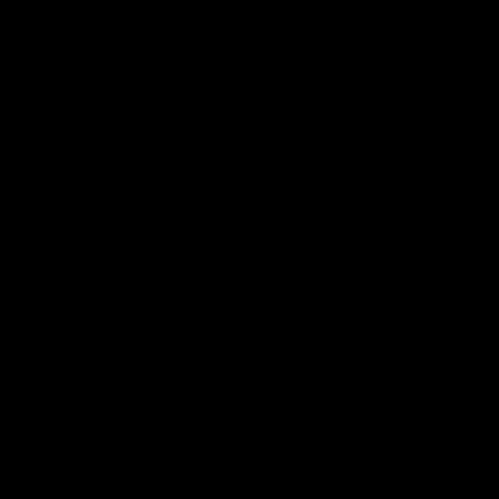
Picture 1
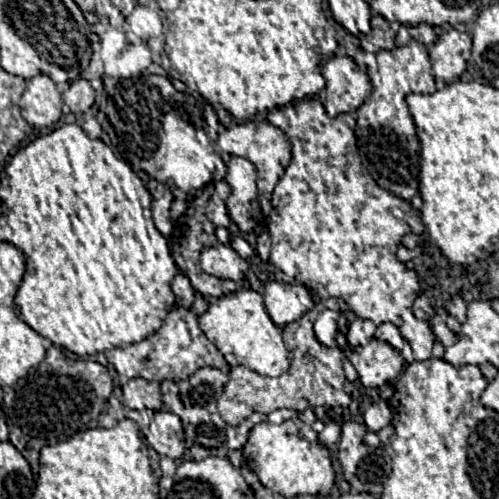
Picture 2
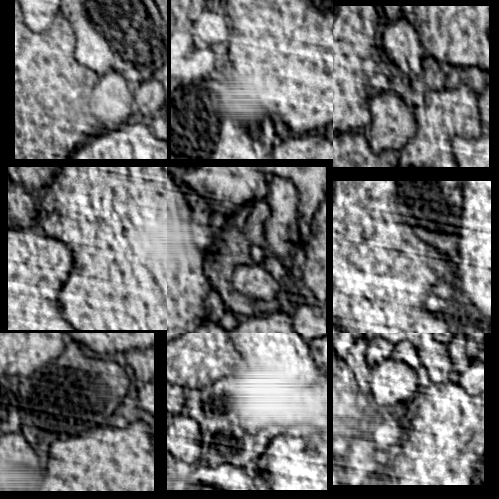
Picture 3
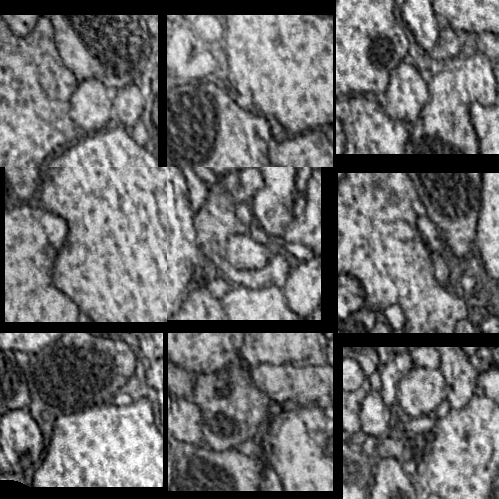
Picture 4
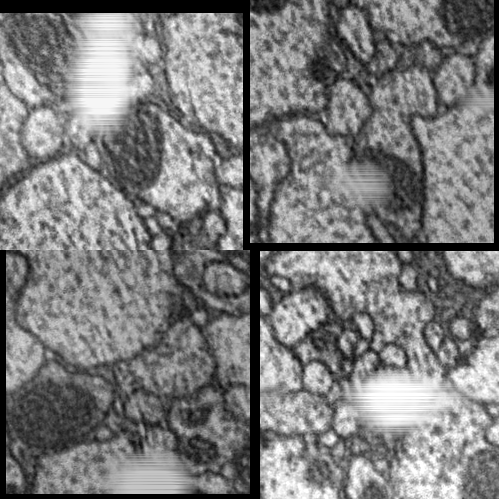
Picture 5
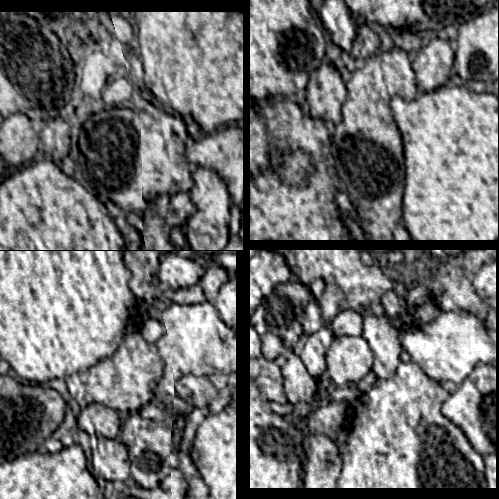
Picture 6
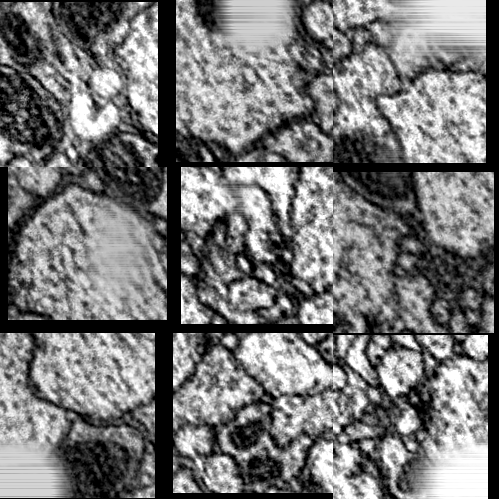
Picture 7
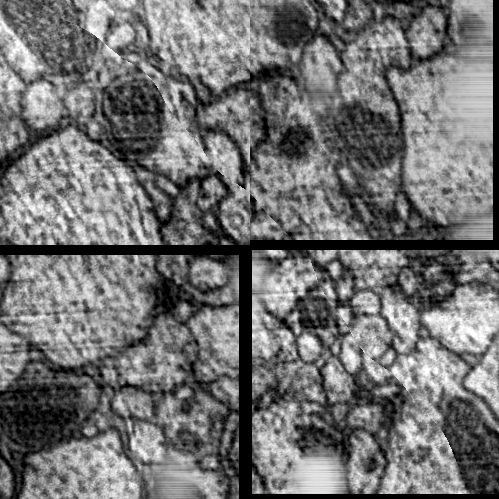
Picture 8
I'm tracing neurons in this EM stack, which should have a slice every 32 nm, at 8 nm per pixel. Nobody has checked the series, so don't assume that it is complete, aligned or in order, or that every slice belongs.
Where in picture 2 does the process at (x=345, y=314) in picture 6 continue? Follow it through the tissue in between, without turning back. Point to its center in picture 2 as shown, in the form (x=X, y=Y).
(x=387, y=333)

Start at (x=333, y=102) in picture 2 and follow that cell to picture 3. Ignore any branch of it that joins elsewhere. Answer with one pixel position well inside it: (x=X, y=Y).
(x=393, y=124)

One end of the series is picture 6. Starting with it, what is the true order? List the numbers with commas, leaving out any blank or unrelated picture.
6, 8, 4, 5, 7, 3, 2

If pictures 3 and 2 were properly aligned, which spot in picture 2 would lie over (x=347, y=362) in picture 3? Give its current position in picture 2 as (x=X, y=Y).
(x=331, y=348)

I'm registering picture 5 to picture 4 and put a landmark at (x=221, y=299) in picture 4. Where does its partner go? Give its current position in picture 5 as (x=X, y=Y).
(x=203, y=329)

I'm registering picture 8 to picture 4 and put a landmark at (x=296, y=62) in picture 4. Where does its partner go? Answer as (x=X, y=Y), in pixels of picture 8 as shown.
(x=215, y=22)

